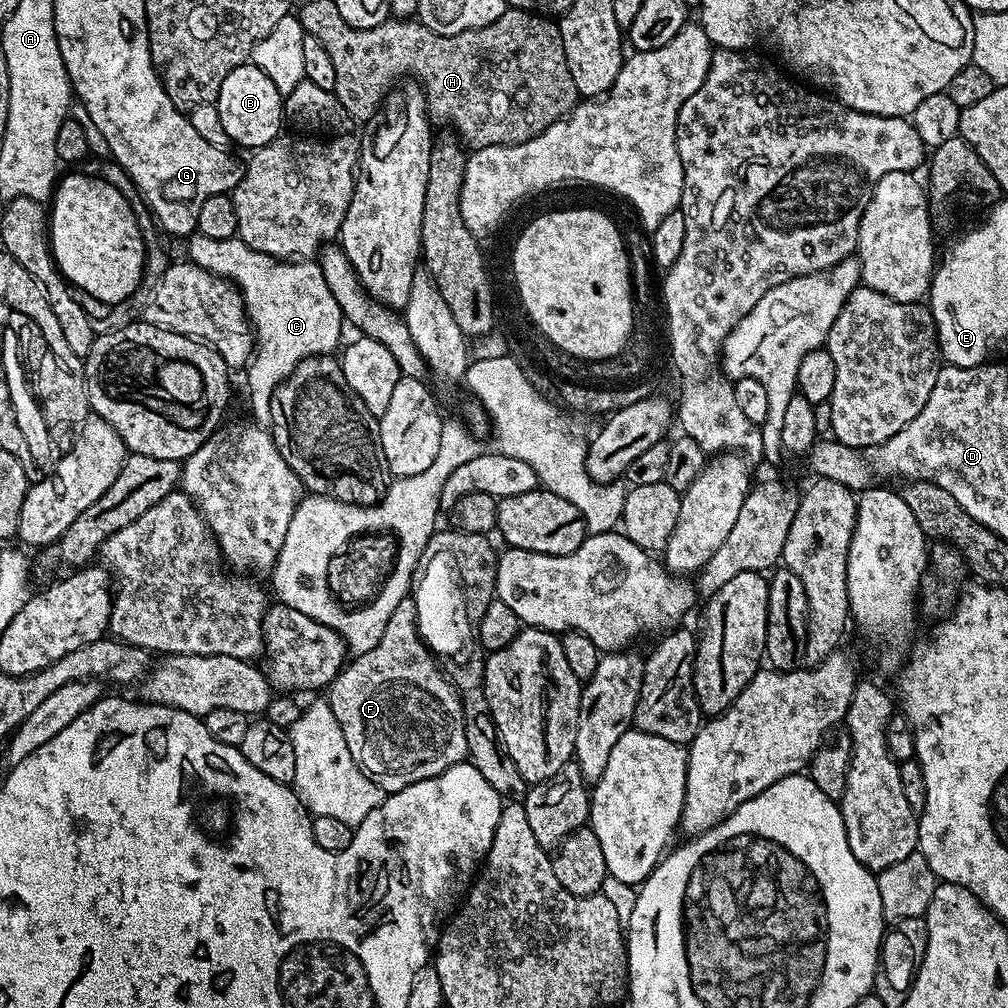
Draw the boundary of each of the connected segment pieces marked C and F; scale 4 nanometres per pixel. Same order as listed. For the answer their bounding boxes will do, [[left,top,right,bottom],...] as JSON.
[[187,234,345,422],[326,598,468,793]]

